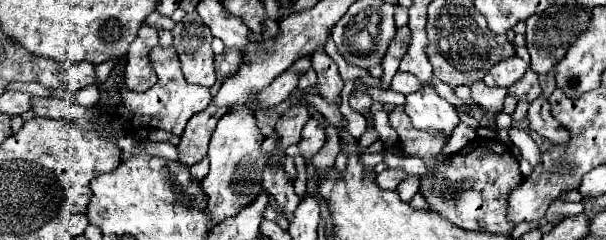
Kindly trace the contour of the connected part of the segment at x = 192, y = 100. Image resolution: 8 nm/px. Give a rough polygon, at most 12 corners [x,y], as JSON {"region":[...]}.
{"region":[[174,48],[150,52],[158,82],[102,118],[182,136],[210,90],[182,76]]}

